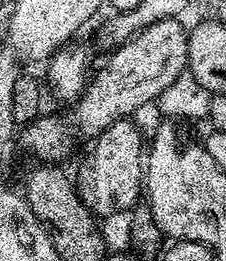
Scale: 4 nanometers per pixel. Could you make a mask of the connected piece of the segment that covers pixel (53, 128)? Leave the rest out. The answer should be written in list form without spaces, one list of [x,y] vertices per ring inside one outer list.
[[[163,18],[146,28],[142,28],[140,34],[133,34],[127,42],[121,42],[115,47],[116,50],[104,62],[104,67],[100,71],[93,73],[89,77],[84,93],[75,99],[67,107],[65,114],[48,114],[45,113],[33,122],[23,127],[18,134],[18,142],[25,146],[30,153],[36,157],[35,161],[40,164],[60,164],[63,158],[71,152],[76,146],[79,138],[88,138],[94,140],[110,124],[114,124],[119,118],[132,118],[135,110],[140,110],[143,106],[151,107],[157,98],[166,92],[188,70],[188,30],[183,26],[180,18]]]

